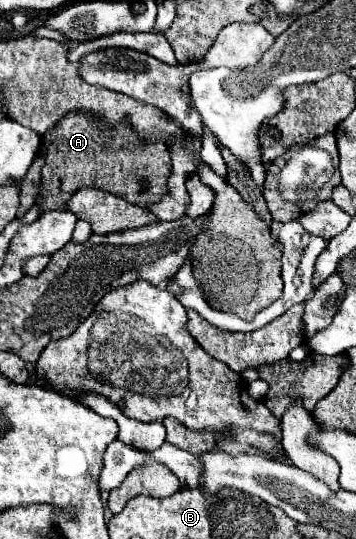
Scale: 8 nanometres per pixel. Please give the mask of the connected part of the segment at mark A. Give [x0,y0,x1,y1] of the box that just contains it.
[37,113,171,213]

